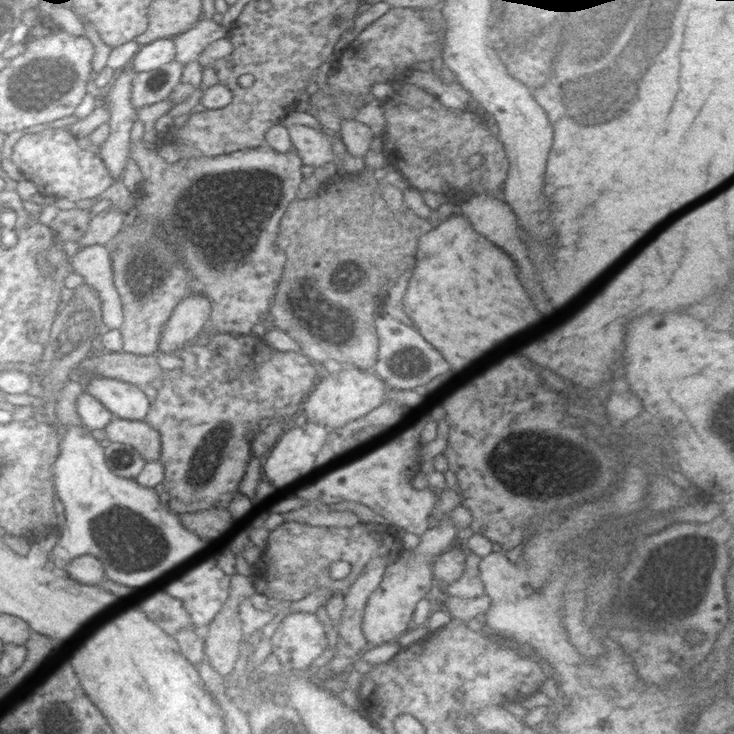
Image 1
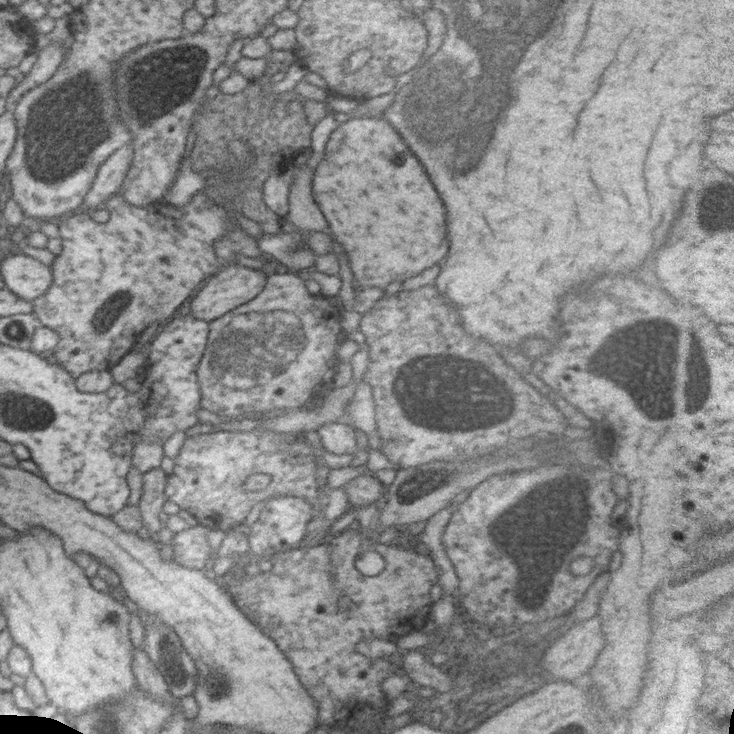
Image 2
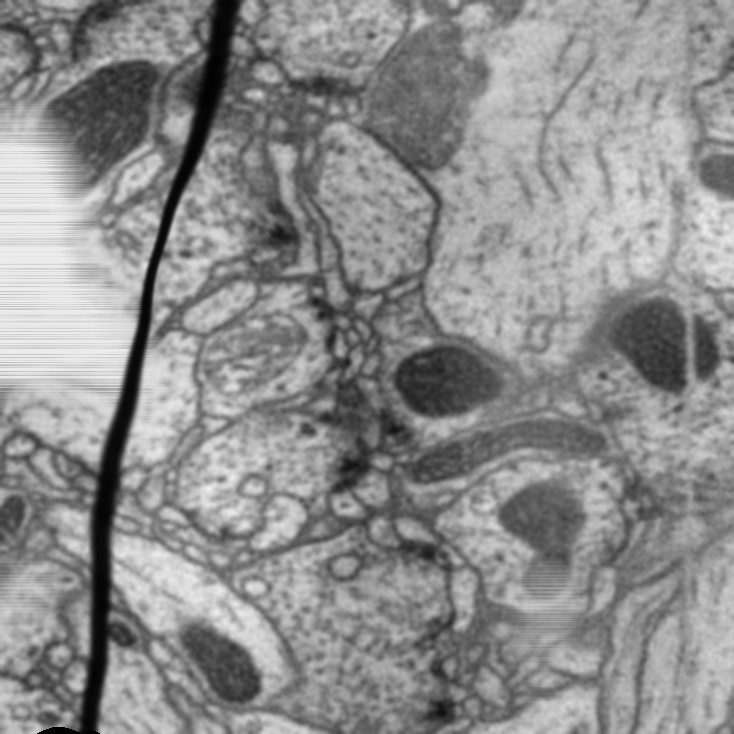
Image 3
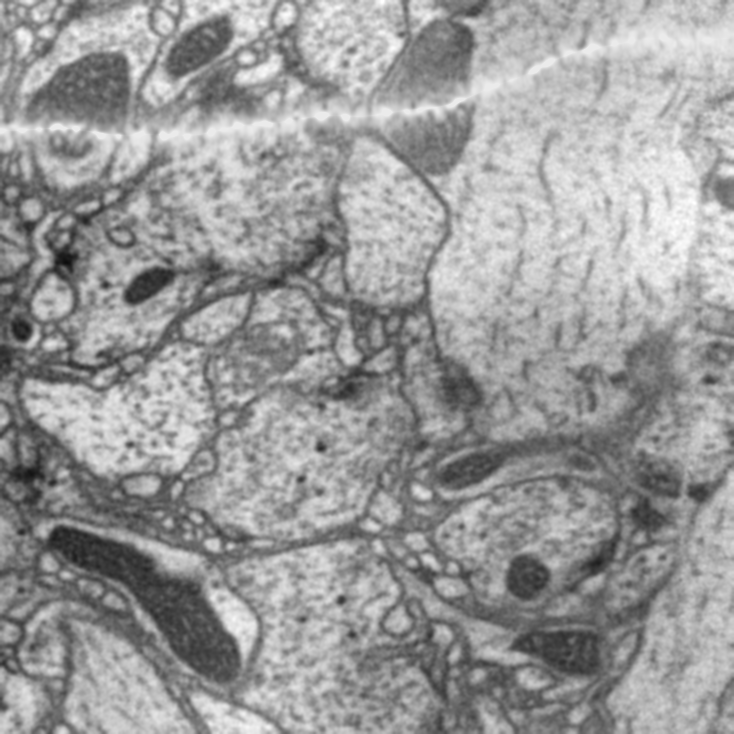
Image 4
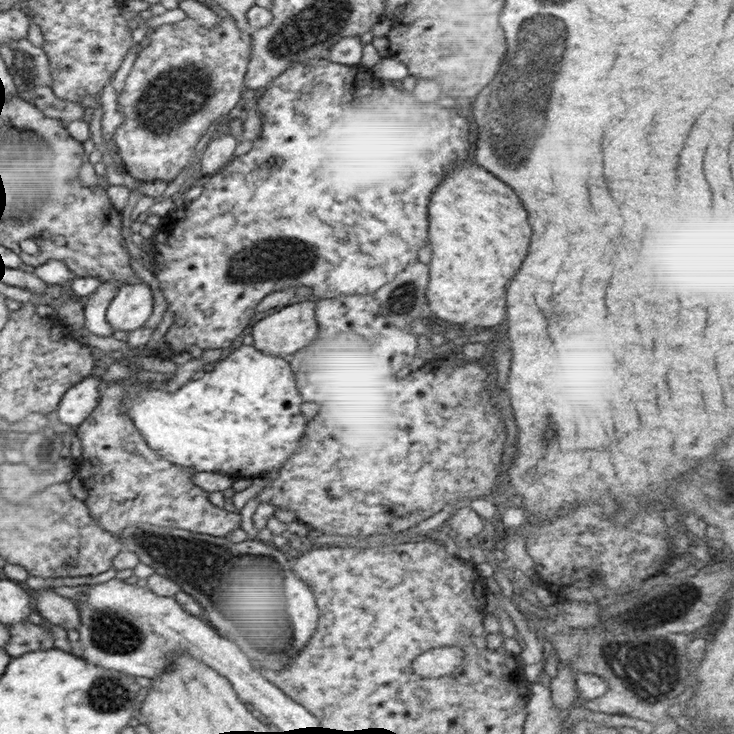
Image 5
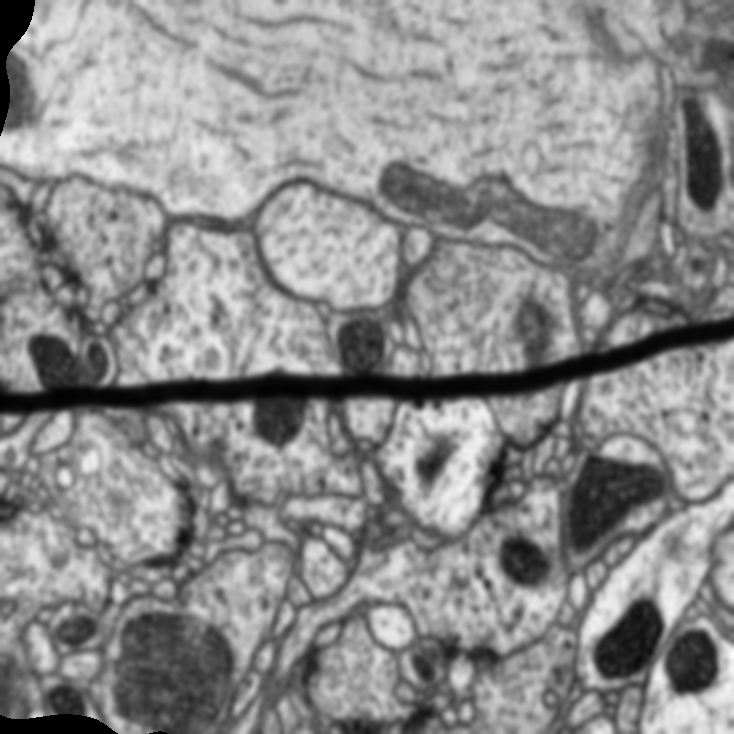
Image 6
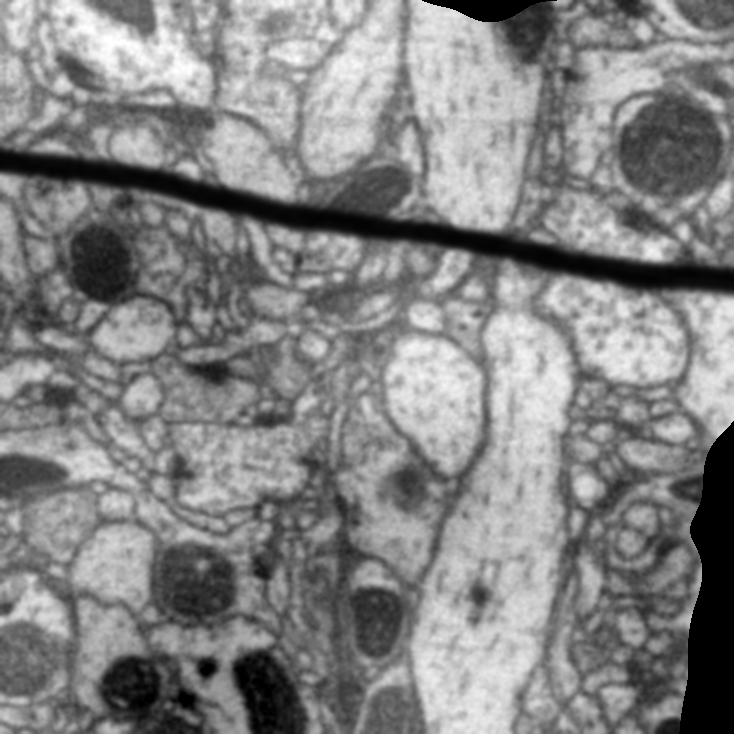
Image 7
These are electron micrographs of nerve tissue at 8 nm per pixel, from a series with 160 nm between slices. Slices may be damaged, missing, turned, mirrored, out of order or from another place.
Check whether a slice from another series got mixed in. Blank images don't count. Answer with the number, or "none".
7

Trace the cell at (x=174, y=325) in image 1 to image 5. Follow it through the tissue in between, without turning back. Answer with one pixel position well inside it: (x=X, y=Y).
(x=219, y=152)

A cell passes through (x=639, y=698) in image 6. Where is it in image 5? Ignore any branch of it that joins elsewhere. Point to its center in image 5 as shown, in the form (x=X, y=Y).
(x=25, y=638)

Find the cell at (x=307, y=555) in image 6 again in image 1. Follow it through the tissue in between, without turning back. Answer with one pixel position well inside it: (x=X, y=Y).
(x=124, y=400)

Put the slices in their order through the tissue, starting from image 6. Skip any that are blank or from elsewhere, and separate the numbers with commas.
6, 5, 4, 3, 2, 1

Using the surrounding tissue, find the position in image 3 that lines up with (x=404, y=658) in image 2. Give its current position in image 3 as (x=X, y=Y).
(x=433, y=650)

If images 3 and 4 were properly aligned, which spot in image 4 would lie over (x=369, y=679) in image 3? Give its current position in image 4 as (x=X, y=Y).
(x=355, y=684)

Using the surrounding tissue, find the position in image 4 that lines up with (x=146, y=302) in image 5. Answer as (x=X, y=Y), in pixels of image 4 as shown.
(x=67, y=306)

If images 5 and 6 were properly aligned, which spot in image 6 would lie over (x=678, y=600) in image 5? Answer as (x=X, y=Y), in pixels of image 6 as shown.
(x=697, y=105)

